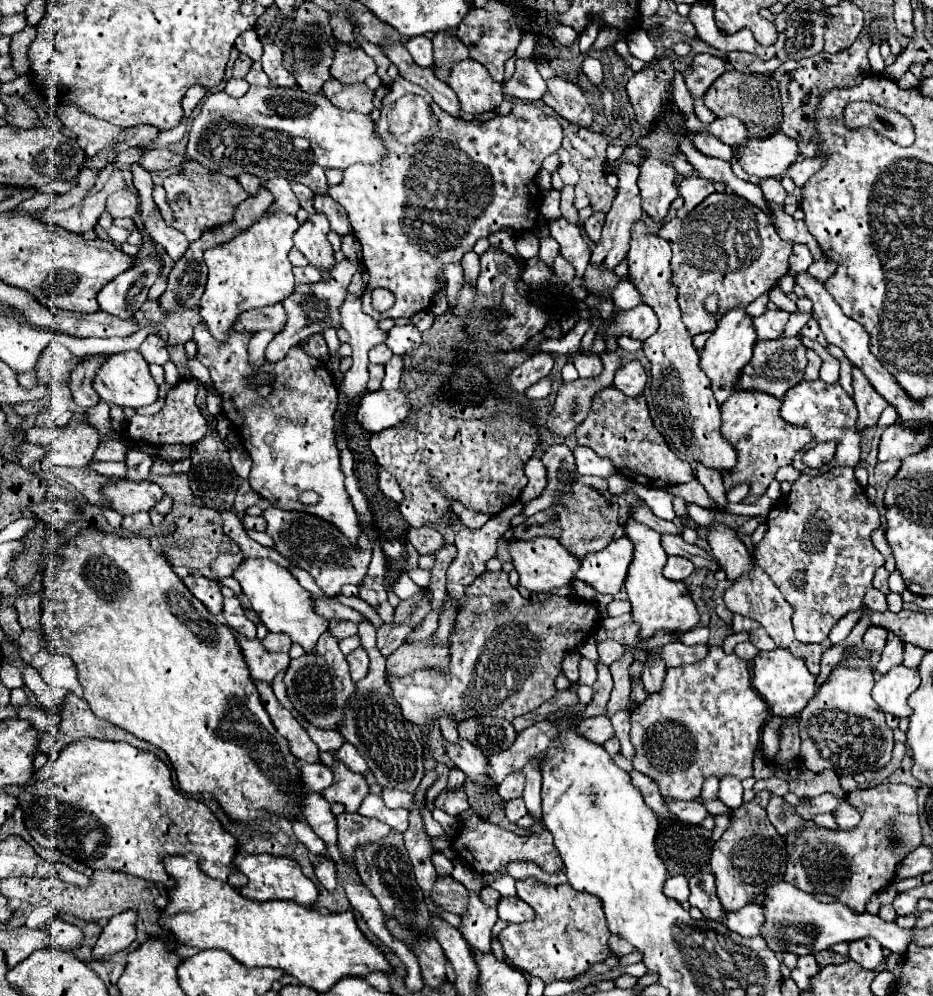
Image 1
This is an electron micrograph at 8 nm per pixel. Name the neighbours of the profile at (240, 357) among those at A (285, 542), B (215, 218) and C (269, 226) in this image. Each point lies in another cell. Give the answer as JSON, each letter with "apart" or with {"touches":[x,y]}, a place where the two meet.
{"A":{"touches":[320,519]},"B":"apart","C":{"touches":[212,335]}}

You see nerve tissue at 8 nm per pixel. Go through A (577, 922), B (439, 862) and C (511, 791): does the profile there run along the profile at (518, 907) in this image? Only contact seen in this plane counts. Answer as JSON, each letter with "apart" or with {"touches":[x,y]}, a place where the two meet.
{"A":{"touches":[528,905]},"B":"apart","C":"apart"}

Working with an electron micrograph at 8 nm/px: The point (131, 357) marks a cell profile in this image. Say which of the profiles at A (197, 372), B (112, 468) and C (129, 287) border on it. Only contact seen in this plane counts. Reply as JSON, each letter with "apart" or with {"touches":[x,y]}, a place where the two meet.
{"A":"apart","B":"apart","C":"apart"}

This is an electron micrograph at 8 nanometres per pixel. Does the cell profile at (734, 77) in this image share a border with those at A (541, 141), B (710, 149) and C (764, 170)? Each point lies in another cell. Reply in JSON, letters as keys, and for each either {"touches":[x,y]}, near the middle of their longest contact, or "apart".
{"A":"apart","B":"apart","C":{"touches":[763,137]}}

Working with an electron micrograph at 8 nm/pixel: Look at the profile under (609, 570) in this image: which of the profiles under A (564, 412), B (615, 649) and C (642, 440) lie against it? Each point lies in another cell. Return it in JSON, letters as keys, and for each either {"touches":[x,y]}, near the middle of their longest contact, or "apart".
{"A":"apart","B":"apart","C":"apart"}

